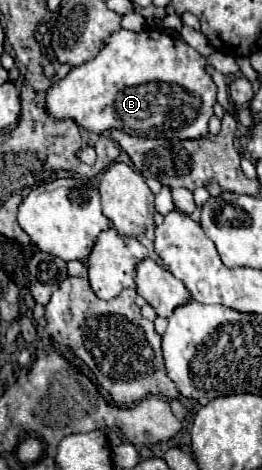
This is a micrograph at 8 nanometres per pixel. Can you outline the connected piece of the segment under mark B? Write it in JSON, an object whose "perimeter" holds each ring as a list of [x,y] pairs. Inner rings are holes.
{"perimeter":[[[143,29],[139,33],[133,31],[117,31],[107,39],[107,45],[99,51],[99,55],[79,67],[73,67],[65,79],[55,83],[47,93],[47,111],[57,119],[73,119],[77,125],[87,131],[101,133],[105,129],[119,129],[127,135],[135,137],[151,137],[151,139],[193,139],[199,135],[207,135],[207,123],[213,115],[213,103],[217,95],[217,87],[211,77],[205,73],[205,65],[213,65],[223,75],[237,73],[237,63],[233,57],[223,53],[213,53],[209,57],[201,57],[193,47],[189,47],[181,37],[163,33],[159,29]],[[147,83],[177,83],[181,87],[151,87]]]}

